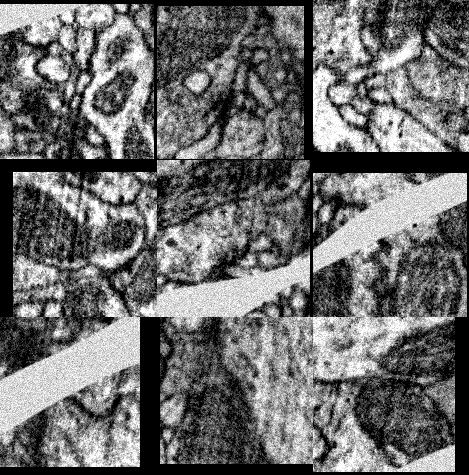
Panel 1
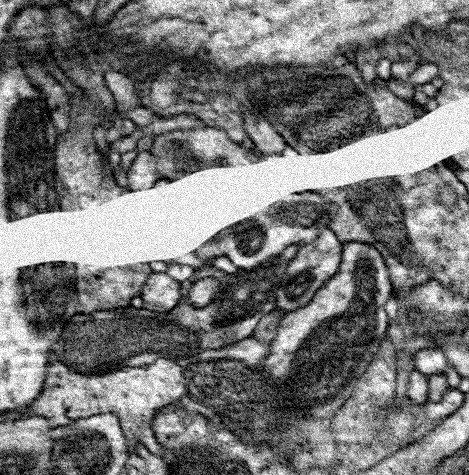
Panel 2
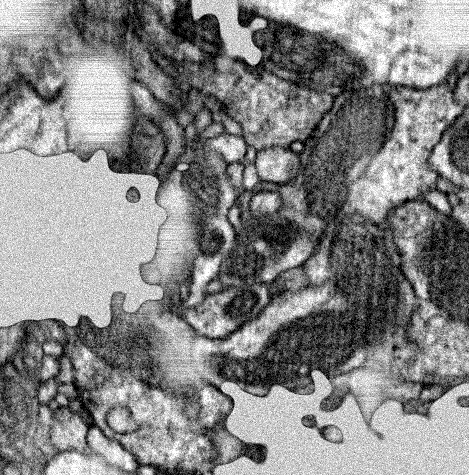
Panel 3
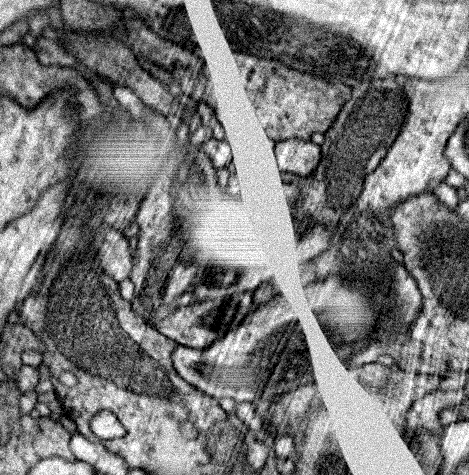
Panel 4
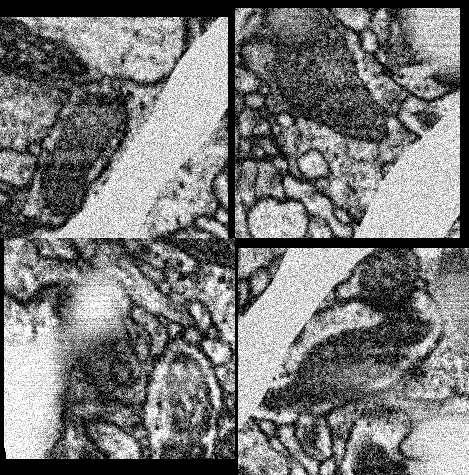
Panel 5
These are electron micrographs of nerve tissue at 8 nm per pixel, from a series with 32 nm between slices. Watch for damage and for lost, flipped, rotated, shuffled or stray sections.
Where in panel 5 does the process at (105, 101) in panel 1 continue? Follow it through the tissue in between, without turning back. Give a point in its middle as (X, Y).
(185, 401)

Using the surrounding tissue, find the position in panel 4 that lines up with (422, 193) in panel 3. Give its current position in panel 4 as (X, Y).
(432, 188)

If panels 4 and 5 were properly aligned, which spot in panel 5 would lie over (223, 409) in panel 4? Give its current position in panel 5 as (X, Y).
(262, 432)

